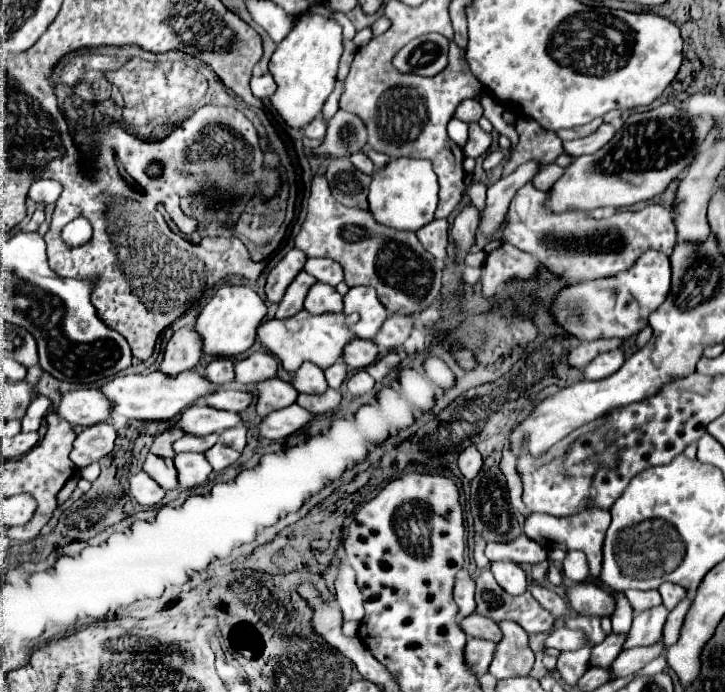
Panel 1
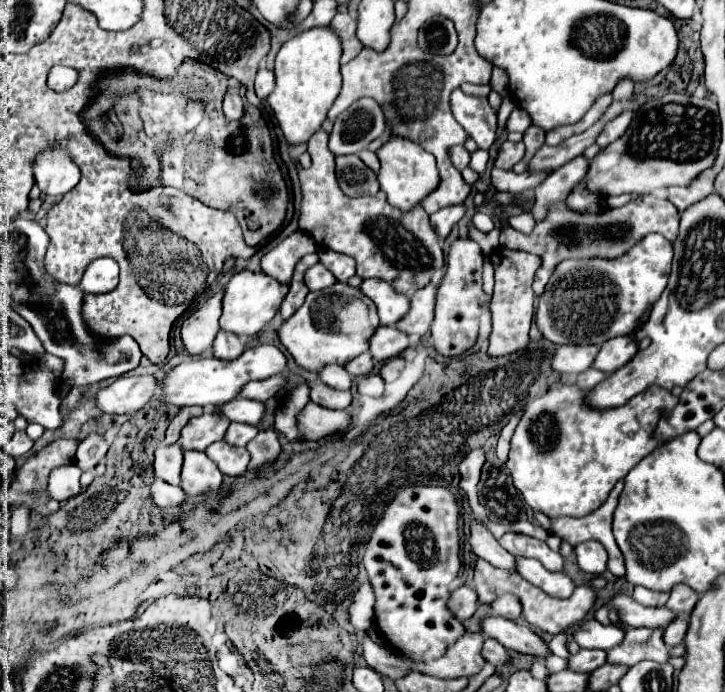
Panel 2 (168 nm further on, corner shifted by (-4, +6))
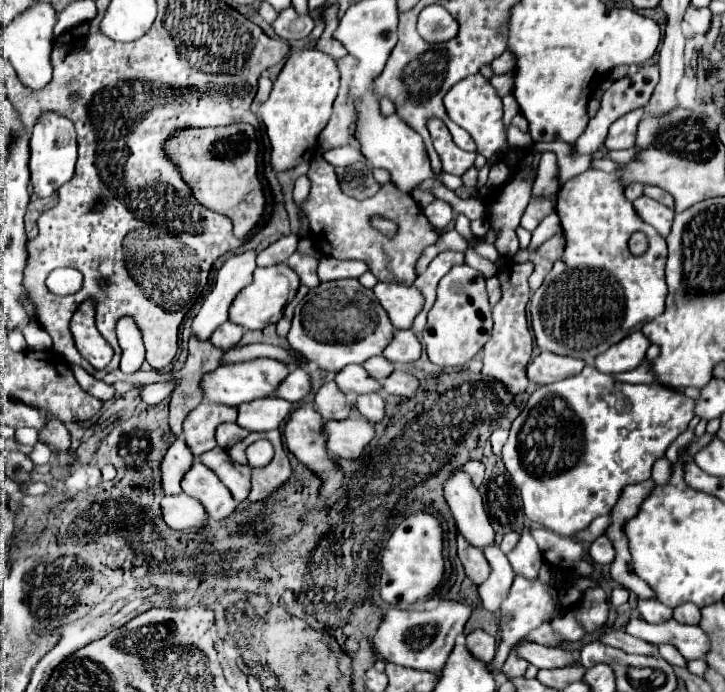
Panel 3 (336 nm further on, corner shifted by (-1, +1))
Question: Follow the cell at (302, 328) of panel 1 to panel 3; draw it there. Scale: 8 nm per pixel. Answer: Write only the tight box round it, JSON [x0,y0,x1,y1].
[288,279,394,373]

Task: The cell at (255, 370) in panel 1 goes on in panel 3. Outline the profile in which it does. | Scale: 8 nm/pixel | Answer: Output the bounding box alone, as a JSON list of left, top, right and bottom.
[202,359,290,407]

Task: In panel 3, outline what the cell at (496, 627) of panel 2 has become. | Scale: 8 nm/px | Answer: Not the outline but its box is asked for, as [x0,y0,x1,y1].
[520,641,578,669]

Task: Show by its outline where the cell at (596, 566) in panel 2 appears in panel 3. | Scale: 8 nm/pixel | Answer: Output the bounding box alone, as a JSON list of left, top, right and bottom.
[588,535,616,563]

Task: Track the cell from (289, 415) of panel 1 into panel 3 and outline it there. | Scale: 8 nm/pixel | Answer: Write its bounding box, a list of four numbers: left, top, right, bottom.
[326,419,374,459]

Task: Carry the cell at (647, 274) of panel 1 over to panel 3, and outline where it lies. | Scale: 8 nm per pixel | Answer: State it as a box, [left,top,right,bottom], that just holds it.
[530,169,668,363]

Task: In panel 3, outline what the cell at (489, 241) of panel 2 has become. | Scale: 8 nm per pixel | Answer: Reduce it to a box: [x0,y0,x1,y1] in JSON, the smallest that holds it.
[454,215,476,239]

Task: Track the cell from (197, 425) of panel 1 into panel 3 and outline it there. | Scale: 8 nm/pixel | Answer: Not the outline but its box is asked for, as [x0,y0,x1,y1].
[238,397,294,431]

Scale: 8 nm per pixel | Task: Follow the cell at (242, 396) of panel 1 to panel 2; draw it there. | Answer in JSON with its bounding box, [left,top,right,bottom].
[239,374,285,402]

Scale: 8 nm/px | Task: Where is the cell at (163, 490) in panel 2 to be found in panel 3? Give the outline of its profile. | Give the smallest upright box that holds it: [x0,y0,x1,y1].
[162,493,208,531]

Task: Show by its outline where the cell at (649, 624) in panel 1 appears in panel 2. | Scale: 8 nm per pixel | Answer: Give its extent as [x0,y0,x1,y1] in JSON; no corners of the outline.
[607,628,669,664]

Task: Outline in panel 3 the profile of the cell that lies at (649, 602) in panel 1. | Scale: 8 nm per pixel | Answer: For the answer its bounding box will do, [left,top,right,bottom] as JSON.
[638,599,672,623]

